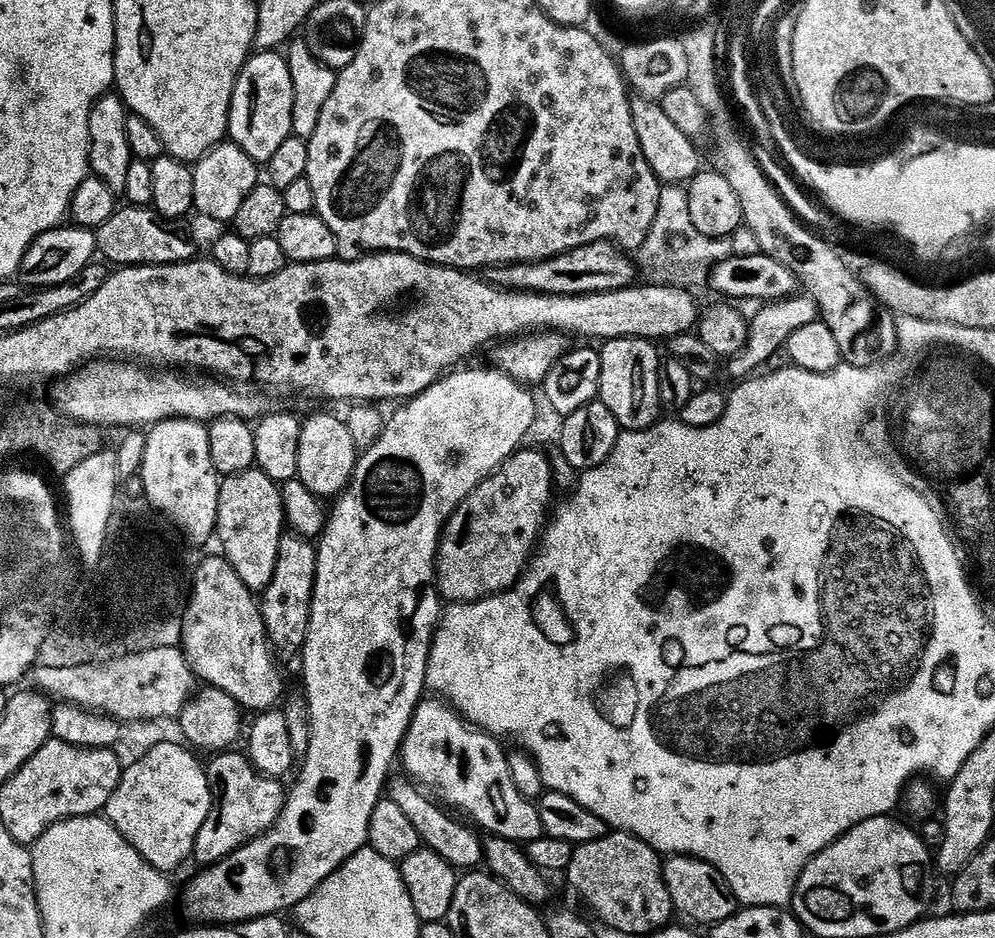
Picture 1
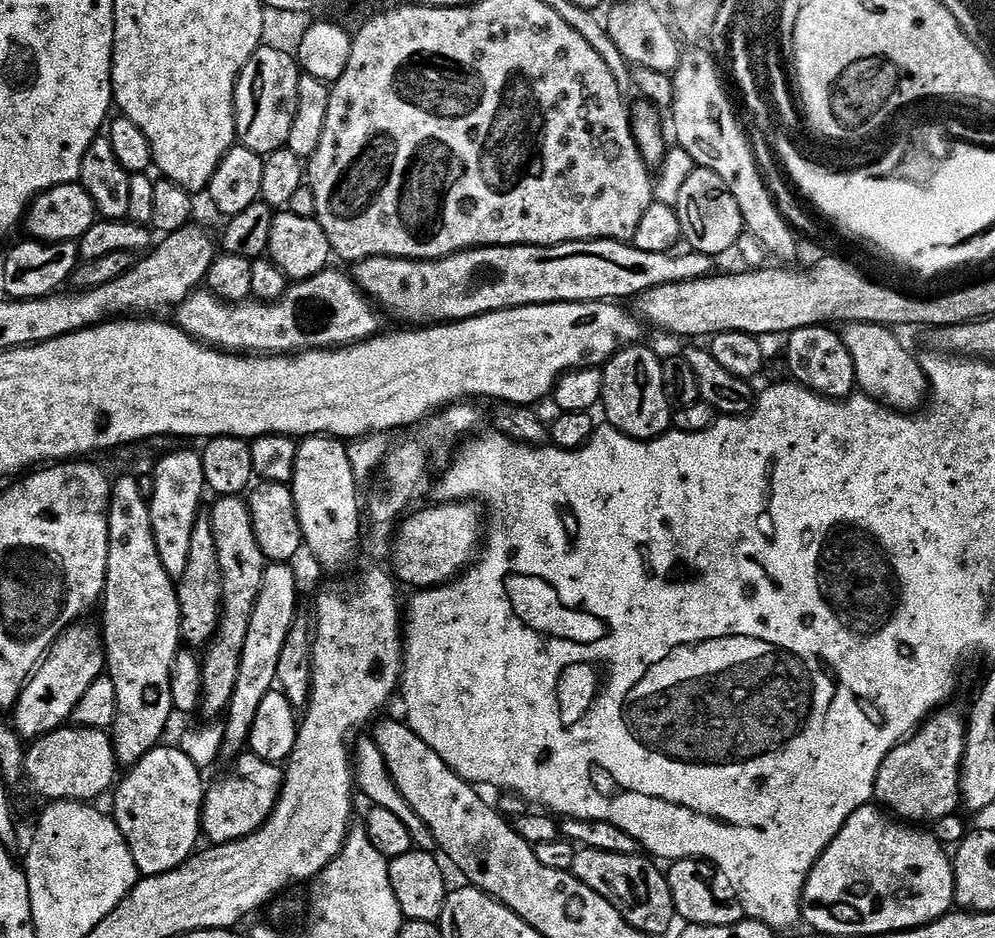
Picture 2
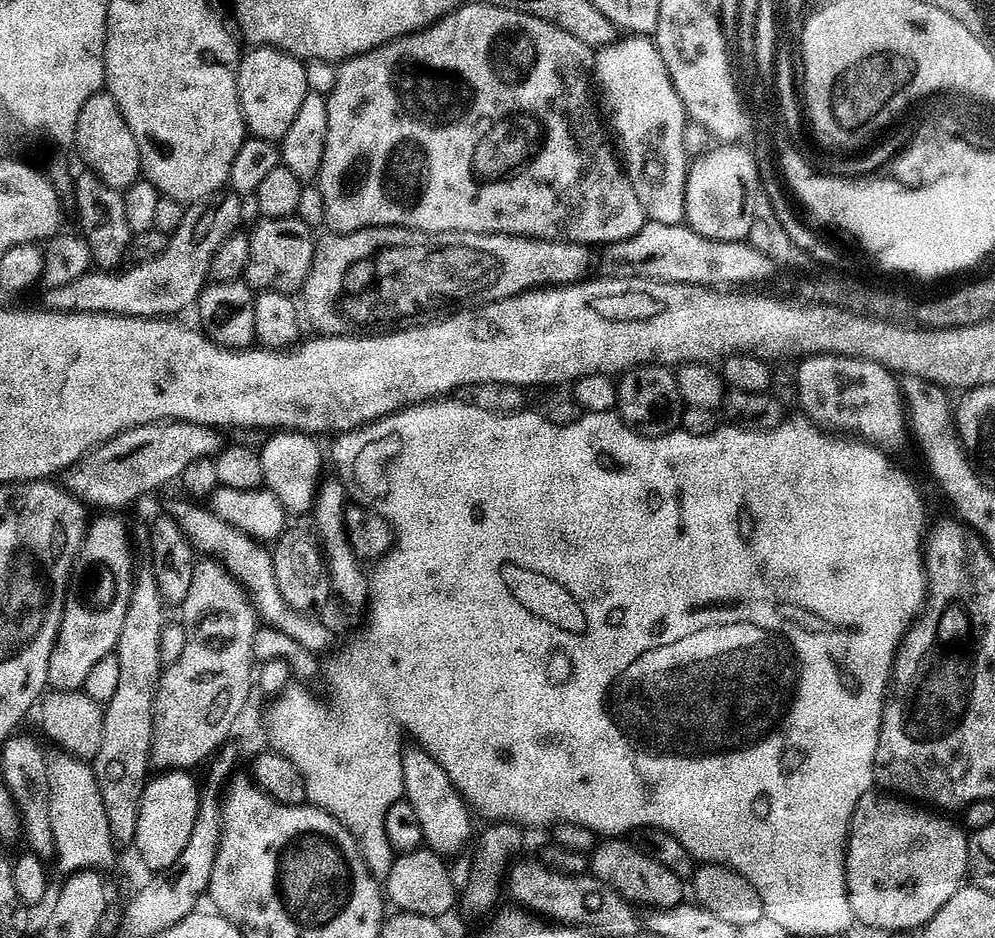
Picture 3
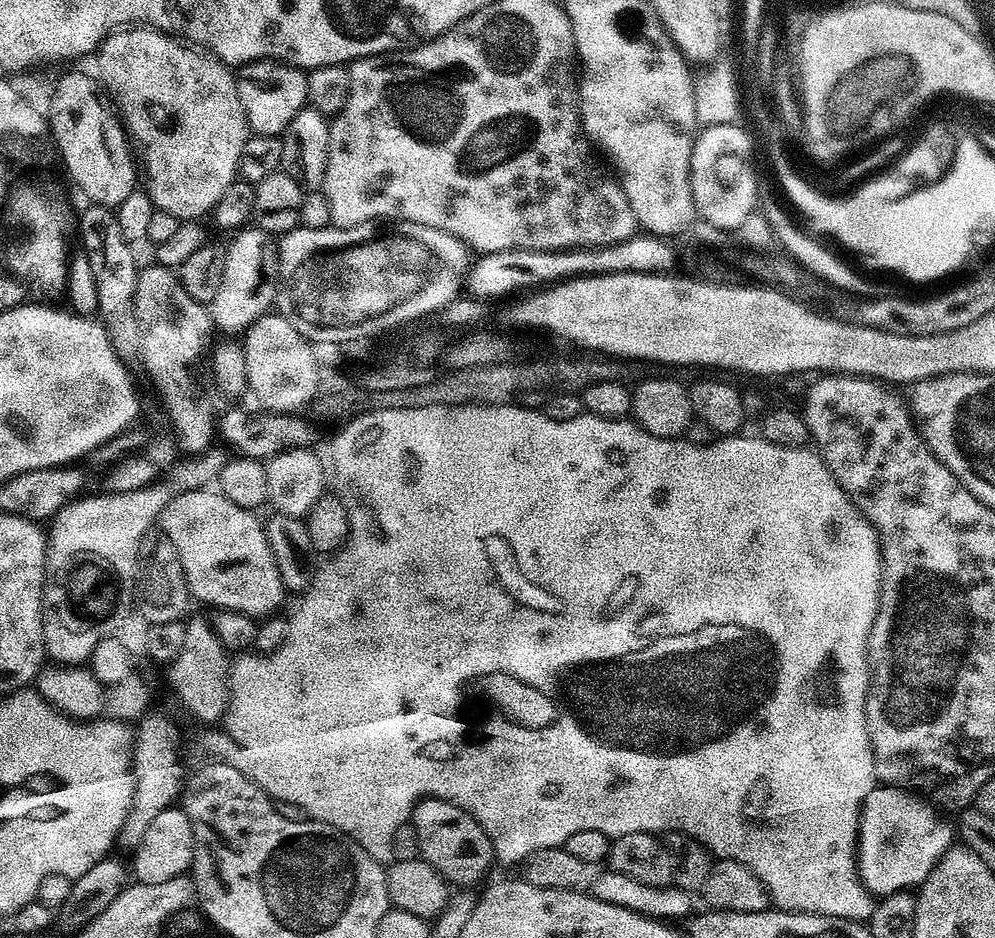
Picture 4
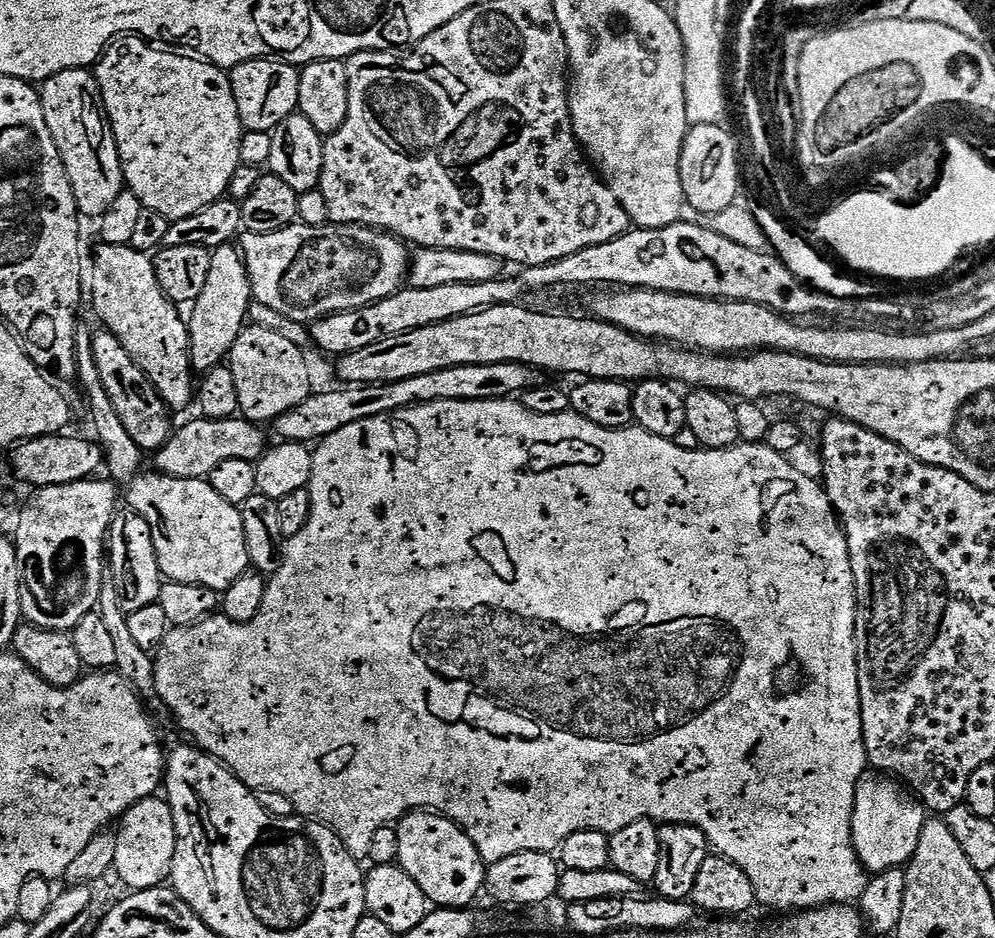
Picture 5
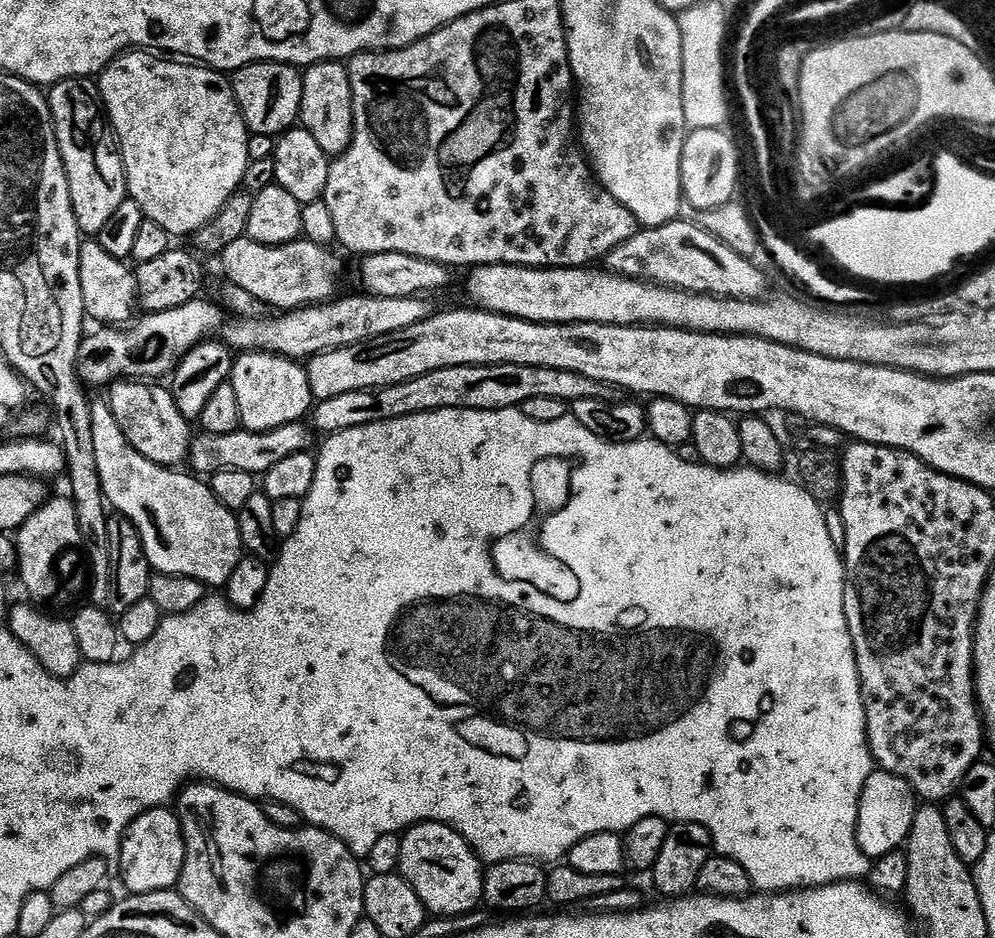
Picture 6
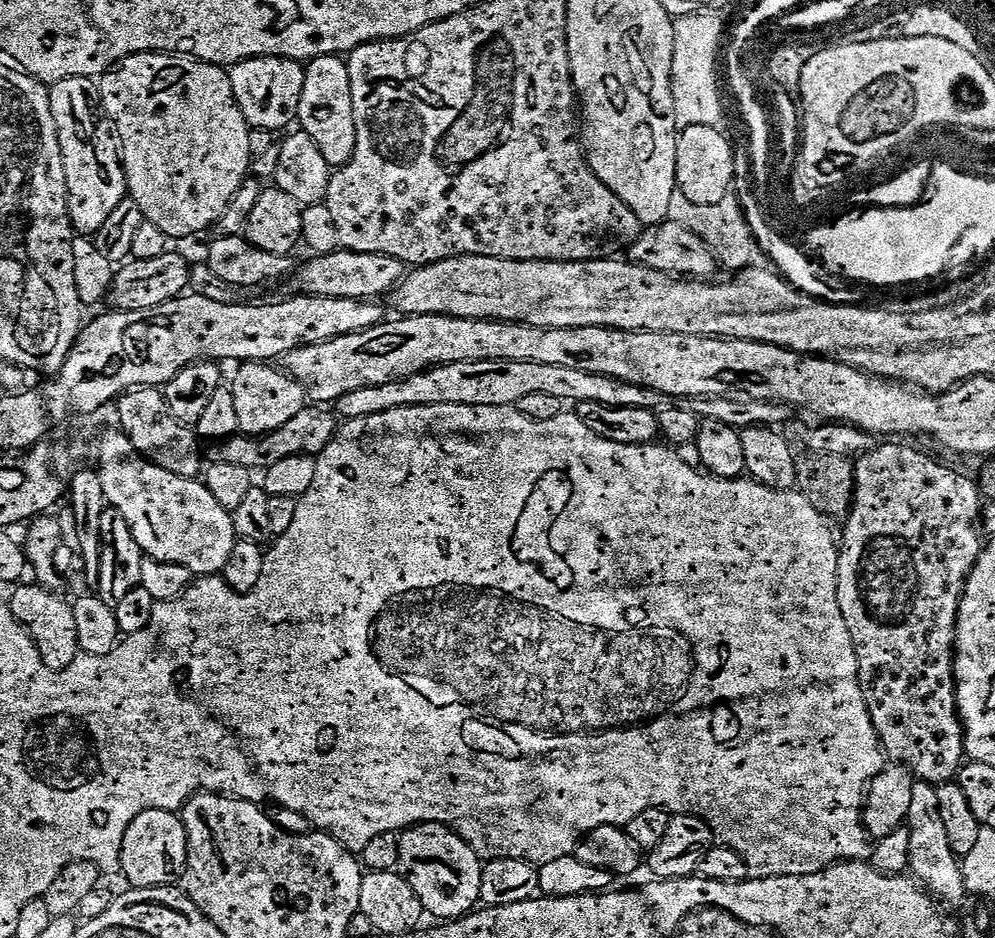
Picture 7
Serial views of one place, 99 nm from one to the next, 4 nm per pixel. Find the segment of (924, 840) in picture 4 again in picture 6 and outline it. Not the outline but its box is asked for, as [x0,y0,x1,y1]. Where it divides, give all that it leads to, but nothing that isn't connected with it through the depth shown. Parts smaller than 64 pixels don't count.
[856,770,918,858]

